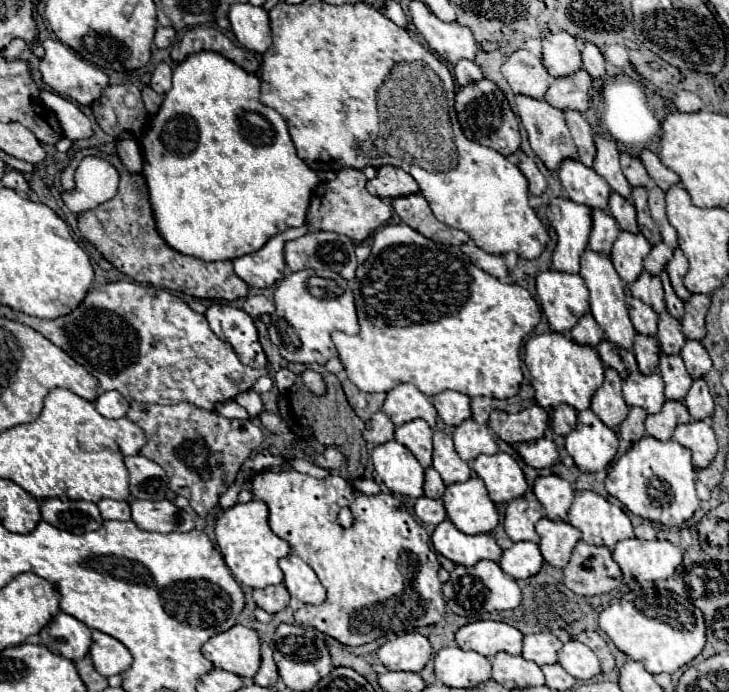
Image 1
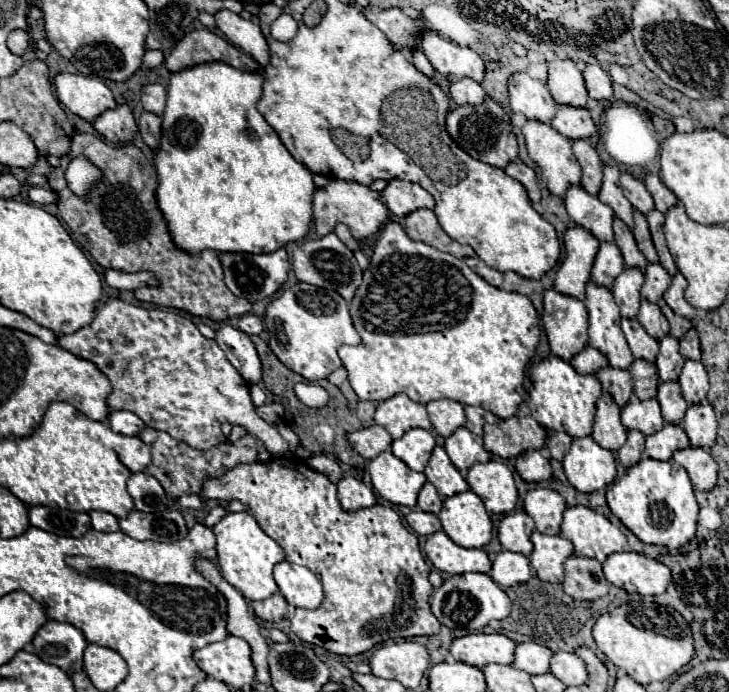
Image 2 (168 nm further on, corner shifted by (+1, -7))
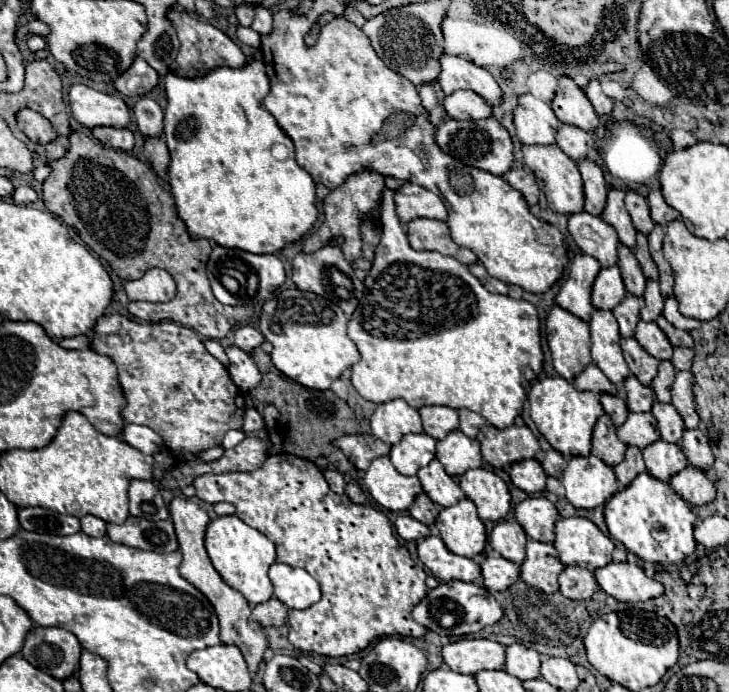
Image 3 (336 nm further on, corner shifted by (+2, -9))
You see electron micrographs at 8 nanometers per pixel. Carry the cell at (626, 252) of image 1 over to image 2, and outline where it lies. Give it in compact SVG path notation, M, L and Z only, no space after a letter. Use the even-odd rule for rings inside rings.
M628 267L614 283L612 295L620 307L624 319L636 319L640 307L640 287L644 283L644 275L638 269Z

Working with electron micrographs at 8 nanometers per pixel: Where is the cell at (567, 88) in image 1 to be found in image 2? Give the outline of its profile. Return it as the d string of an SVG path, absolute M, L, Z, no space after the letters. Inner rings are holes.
M564 105L558 107L552 127L570 141L590 139L596 133L596 125L588 109L576 109L576 107L564 107Z

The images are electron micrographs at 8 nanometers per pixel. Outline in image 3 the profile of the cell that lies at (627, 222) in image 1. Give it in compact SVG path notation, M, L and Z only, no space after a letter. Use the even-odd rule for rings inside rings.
M619 243L619 247L617 247L617 257L619 257L617 265L619 265L619 269L621 269L621 277L623 277L623 283L625 283L627 293L643 295L647 279L645 279L645 275L643 275L643 271L641 271L641 267L639 267L633 251L627 249L627 245Z

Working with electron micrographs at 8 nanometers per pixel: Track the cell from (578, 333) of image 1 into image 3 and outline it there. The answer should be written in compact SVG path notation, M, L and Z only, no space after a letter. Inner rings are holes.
M587 365L575 379L575 389L579 391L593 391L593 393L617 393L617 387L605 377L605 373L595 365Z

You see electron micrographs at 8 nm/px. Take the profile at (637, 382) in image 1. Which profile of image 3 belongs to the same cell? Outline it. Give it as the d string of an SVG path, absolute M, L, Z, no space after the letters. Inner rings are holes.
M629 413L627 421L617 427L617 435L625 445L637 445L639 449L645 449L653 441L659 439L659 431L655 425L653 413Z

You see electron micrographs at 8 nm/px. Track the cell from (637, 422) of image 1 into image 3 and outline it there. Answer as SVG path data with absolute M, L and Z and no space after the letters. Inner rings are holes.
M629 445L627 451L625 451L625 459L619 465L615 465L613 469L615 469L615 475L619 479L619 485L621 487L627 487L641 471L645 471L641 449Z

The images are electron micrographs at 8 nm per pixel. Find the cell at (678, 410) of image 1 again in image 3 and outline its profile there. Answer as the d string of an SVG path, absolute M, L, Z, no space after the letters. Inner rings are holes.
M657 439L655 443L647 445L643 449L643 459L647 471L661 481L667 481L673 473L687 467L687 457L683 449L677 443L667 443L663 439Z

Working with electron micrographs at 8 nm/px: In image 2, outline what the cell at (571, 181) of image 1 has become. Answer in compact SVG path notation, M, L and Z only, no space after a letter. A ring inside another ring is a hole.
M570 187L564 197L566 211L570 219L592 233L598 241L614 241L612 233L612 209L604 203L600 203L598 197L588 195L582 187Z

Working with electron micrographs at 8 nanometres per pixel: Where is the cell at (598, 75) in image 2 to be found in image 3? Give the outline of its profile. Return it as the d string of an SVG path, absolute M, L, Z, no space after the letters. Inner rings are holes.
M591 79L591 81L589 81L589 85L587 85L587 89L585 89L585 95L589 97L591 105L595 107L595 111L597 111L599 115L605 115L605 113L609 113L609 111L613 109L613 101L603 93L599 79Z

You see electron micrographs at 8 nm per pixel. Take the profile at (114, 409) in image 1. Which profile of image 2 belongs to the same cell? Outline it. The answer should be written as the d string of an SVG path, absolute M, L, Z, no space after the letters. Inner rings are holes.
M112 411L108 415L108 423L110 423L110 429L116 431L116 433L122 433L122 435L128 435L128 437L134 437L138 435L146 425L144 421L130 413L130 411Z

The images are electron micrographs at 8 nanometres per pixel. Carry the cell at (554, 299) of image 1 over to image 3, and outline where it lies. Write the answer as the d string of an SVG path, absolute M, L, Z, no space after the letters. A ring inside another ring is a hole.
M555 305L549 311L545 331L555 371L563 379L573 381L575 375L591 363L589 325L567 309Z

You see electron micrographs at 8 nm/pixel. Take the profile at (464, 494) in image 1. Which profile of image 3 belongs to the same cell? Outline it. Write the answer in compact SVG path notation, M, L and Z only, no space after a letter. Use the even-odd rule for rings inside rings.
M469 499L445 507L439 513L435 527L439 529L439 535L447 549L453 551L455 555L475 557L485 549L487 543L485 525L477 515L475 503Z

